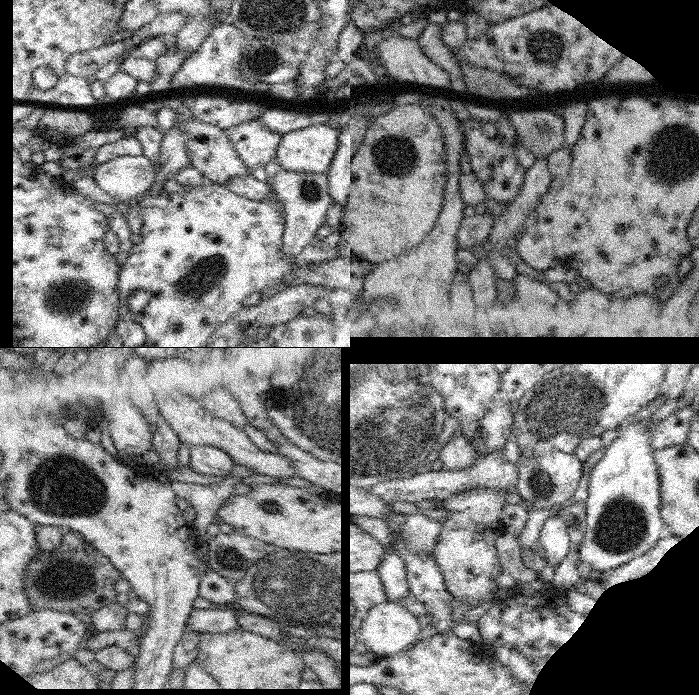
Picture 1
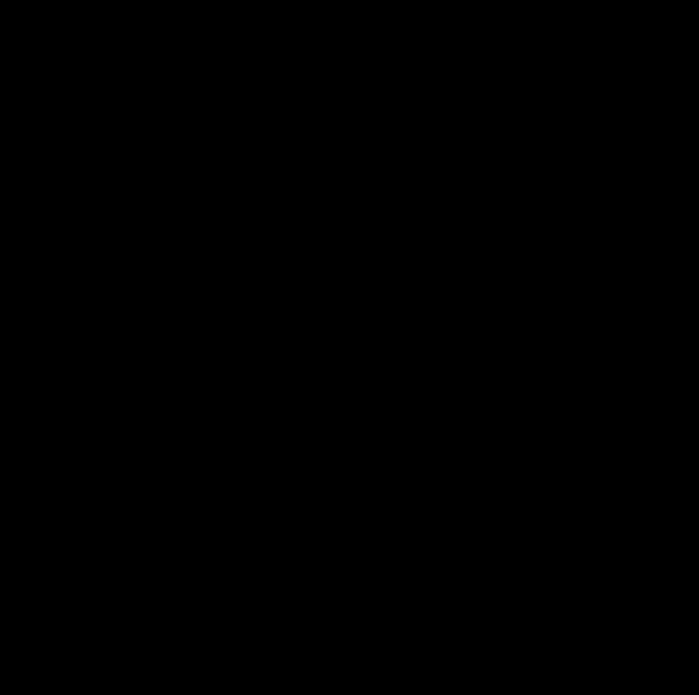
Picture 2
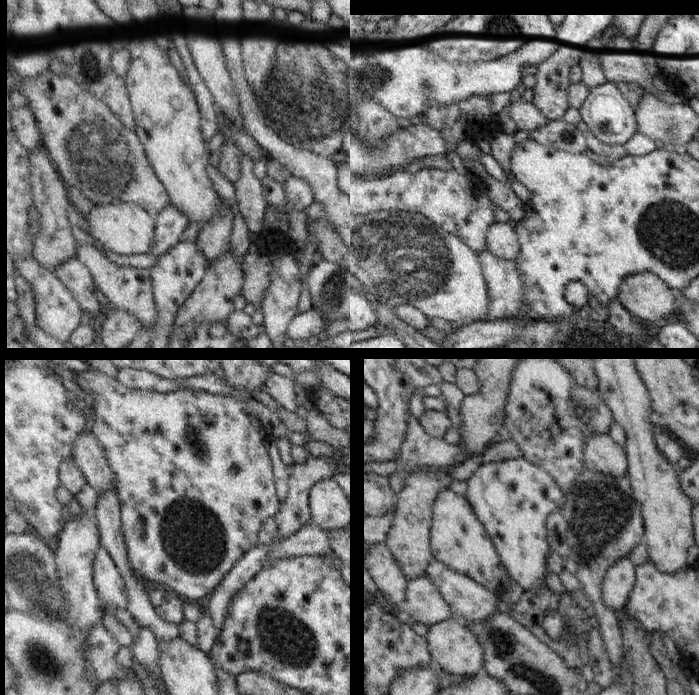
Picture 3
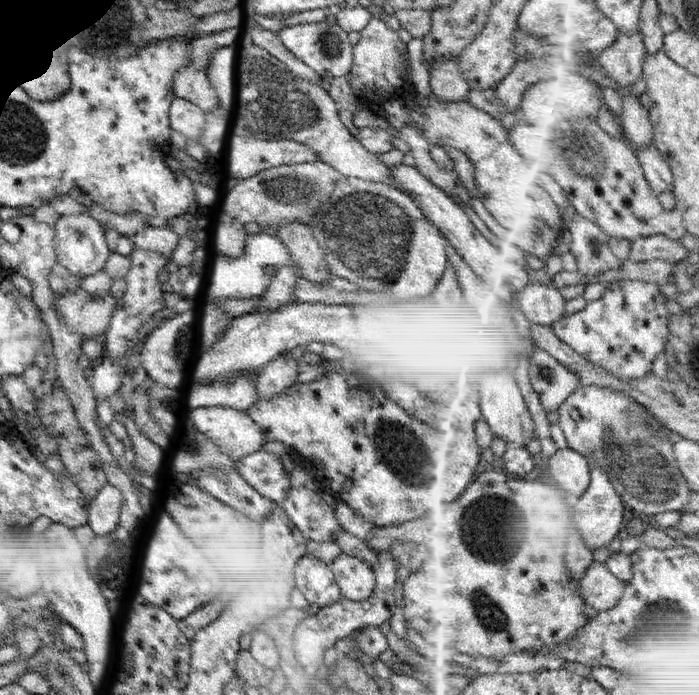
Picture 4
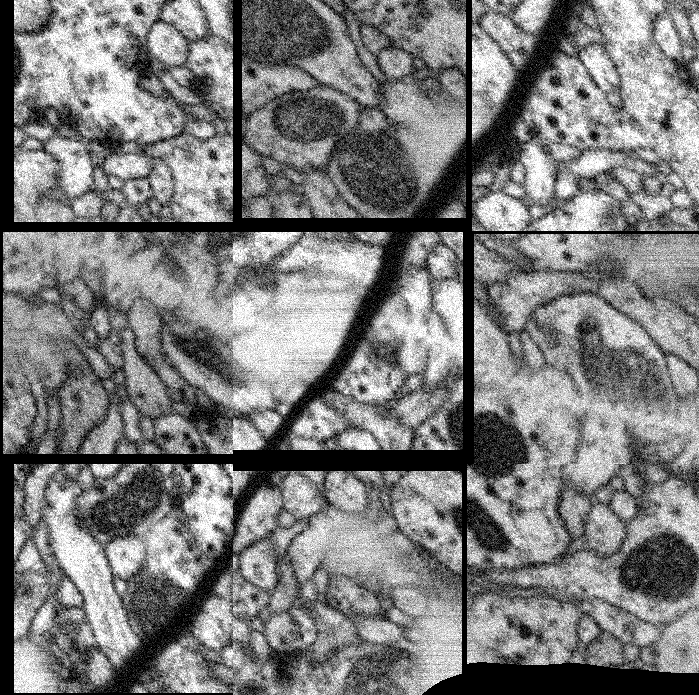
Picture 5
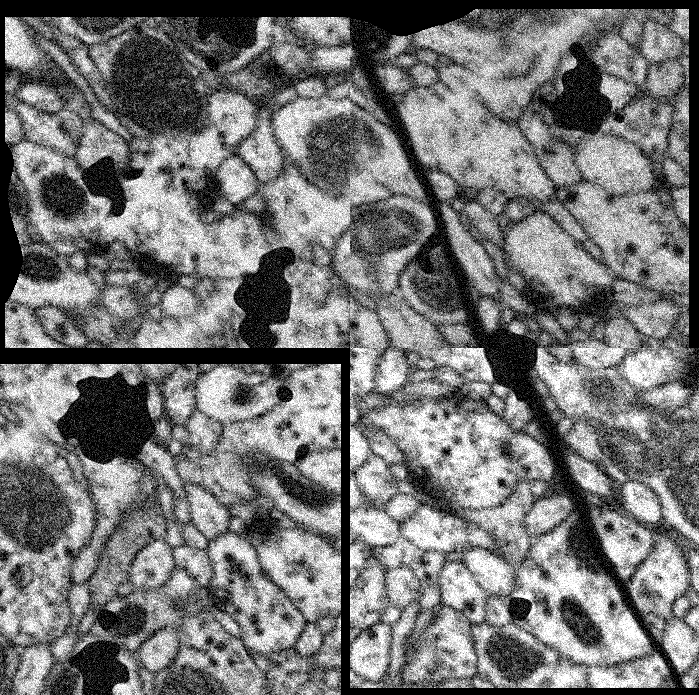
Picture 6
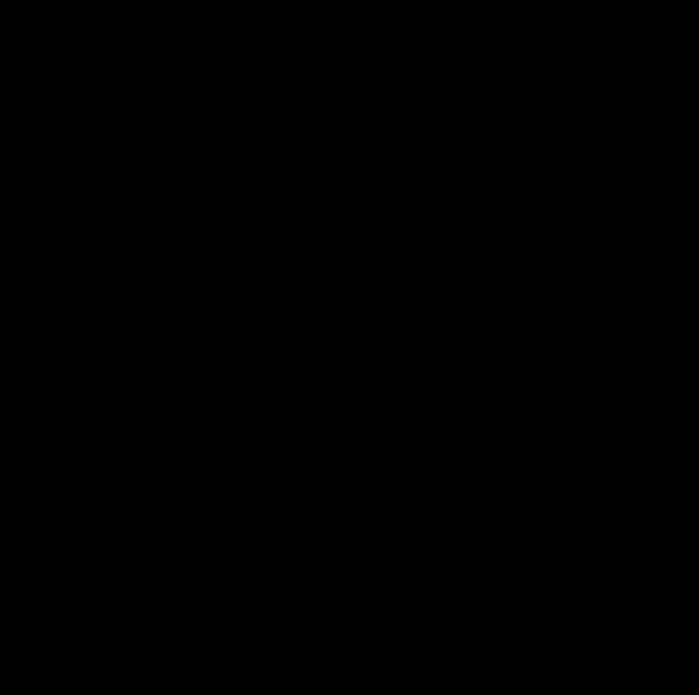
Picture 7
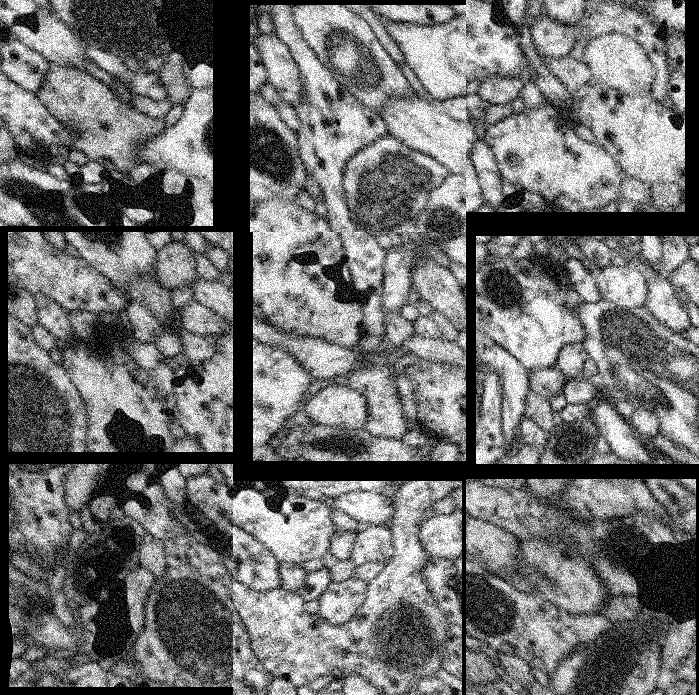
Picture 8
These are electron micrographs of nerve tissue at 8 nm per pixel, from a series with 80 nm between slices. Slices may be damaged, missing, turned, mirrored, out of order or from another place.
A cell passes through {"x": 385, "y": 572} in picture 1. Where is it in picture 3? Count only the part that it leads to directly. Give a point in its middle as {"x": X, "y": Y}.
{"x": 168, "y": 224}

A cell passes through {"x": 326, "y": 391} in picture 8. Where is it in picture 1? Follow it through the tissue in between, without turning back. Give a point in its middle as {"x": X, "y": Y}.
{"x": 311, "y": 149}

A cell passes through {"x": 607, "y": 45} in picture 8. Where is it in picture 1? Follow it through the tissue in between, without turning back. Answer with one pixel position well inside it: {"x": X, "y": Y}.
{"x": 389, "y": 626}

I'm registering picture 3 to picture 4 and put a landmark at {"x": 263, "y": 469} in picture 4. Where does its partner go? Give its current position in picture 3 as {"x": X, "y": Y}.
{"x": 422, "y": 610}

